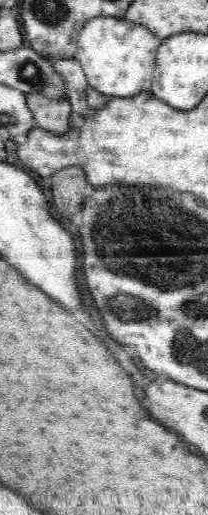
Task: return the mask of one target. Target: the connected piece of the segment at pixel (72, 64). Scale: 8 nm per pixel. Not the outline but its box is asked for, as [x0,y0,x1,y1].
[46,57,93,117]

